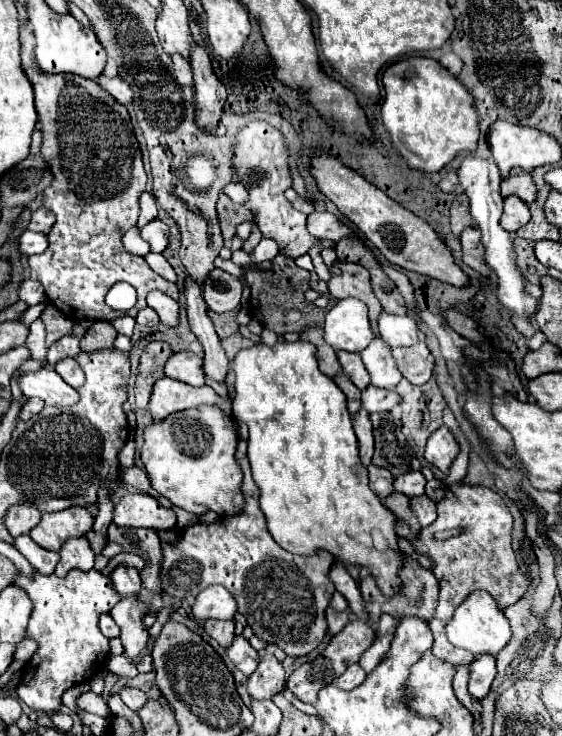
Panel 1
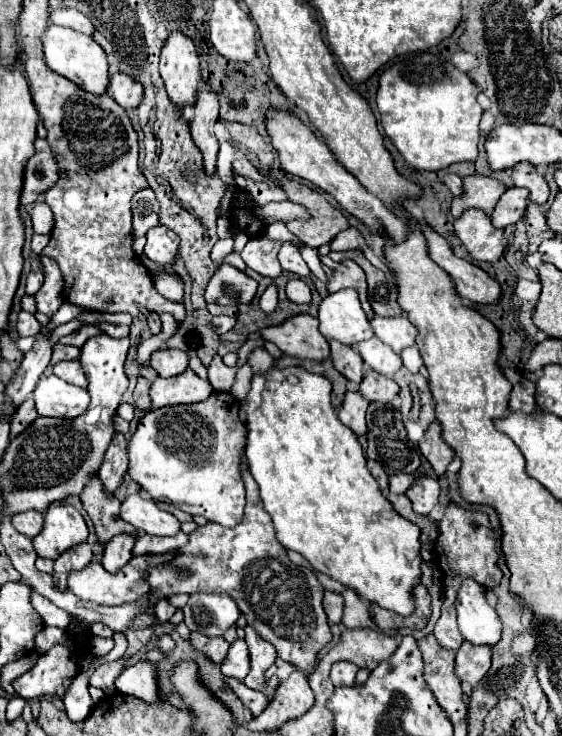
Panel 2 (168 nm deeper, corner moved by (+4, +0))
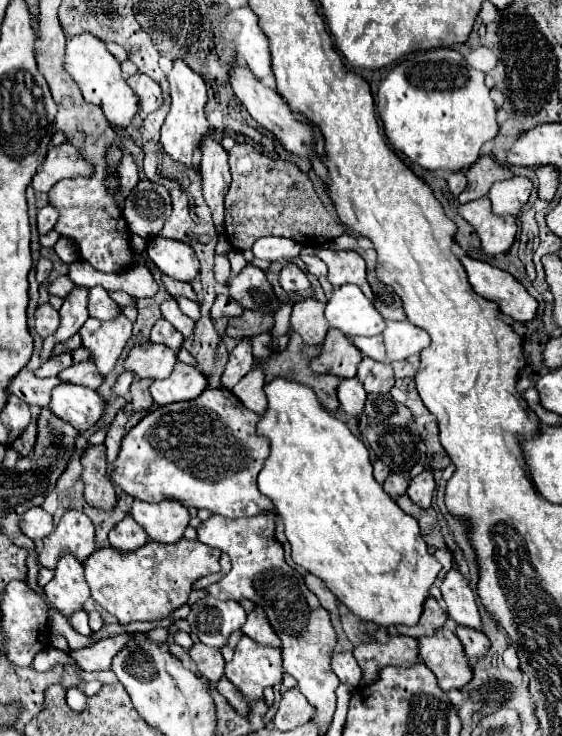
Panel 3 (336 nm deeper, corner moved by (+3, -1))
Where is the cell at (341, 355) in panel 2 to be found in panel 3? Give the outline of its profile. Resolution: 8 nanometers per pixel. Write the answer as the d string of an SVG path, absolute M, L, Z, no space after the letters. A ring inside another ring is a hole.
M329 329L321 349L321 355L311 361L311 369L315 373L331 373L341 379L351 379L357 375L363 355L341 331Z

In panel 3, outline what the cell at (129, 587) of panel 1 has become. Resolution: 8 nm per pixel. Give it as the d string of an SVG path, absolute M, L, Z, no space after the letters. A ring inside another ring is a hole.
M125 517L123 521L119 521L111 533L109 533L109 543L113 549L123 551L123 553L131 553L139 547L143 547L147 543L147 535L145 531L139 527L139 523L135 523L133 517Z

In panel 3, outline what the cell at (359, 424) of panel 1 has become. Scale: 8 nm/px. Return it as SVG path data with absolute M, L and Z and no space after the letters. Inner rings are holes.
M347 379L341 381L337 387L337 397L341 403L341 411L345 411L351 417L359 417L363 415L363 407L365 407L365 389L357 379Z

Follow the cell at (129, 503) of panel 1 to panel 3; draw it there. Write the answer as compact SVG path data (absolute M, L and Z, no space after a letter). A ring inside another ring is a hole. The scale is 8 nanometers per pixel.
M135 499L129 515L145 529L151 541L175 543L183 537L185 527L189 525L187 509L177 501L145 503Z

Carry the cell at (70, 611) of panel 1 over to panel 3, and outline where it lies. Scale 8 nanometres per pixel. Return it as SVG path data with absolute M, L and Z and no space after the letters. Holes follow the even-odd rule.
M179 539L173 545L163 545L149 541L133 553L119 553L107 549L97 549L83 563L85 579L91 589L95 603L105 605L105 609L127 625L133 621L155 621L167 617L173 609L185 605L191 585L209 573L219 571L219 549L203 545L199 541Z

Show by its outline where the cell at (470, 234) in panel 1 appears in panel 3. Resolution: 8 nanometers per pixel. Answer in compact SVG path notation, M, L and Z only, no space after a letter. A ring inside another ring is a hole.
M487 197L461 205L459 215L475 227L481 239L481 249L485 253L499 255L499 253L505 253L513 245L515 233L517 233L515 217L491 215L491 201Z

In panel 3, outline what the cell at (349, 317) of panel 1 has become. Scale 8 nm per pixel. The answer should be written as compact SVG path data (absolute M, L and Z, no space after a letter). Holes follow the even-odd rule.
M355 285L337 287L325 307L325 319L329 327L339 329L347 337L379 335L385 329L385 321L373 303Z

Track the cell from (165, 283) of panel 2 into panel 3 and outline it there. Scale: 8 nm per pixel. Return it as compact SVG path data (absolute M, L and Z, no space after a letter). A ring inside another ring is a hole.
M175 297L175 301L179 303L179 309L181 309L185 315L189 315L193 321L199 319L199 303L195 303L195 301L187 299L187 297Z

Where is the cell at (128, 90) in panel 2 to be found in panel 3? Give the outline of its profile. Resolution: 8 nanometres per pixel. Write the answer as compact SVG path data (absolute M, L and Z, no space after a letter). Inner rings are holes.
M135 73L127 79L127 85L139 97L139 111L141 113L153 113L161 105L161 101L163 101L161 99L161 89L151 77L147 77L143 73Z

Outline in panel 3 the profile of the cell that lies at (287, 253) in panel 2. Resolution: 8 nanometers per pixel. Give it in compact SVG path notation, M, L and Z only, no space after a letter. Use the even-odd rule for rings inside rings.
M301 255L301 261L305 263L307 273L311 273L311 275L315 275L315 277L327 275L327 265L325 265L317 255Z

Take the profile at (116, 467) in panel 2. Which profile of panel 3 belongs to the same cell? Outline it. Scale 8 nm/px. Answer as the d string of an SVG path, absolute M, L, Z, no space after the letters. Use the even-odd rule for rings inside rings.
M119 411L117 417L113 419L113 423L109 427L109 433L107 433L107 439L105 439L107 461L109 463L113 463L115 457L119 455L119 447L121 447L121 441L125 437L125 423L127 423L127 415L123 411Z

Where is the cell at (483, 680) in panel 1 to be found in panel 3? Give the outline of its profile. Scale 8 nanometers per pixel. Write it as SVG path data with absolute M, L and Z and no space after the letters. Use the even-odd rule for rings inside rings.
M457 627L455 629L455 635L459 637L463 649L465 649L465 655L469 659L469 665L473 667L475 661L483 659L489 651L489 639L481 633L481 631L475 631L475 629L469 629L469 627Z

